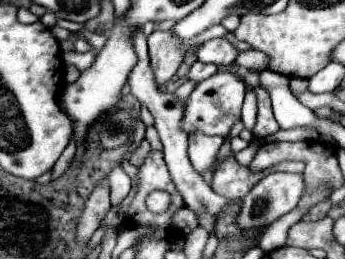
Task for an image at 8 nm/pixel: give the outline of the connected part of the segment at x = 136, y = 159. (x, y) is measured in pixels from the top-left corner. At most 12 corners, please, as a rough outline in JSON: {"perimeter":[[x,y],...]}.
{"perimeter":[[146,139],[131,154],[128,161],[140,167],[151,147]]}

